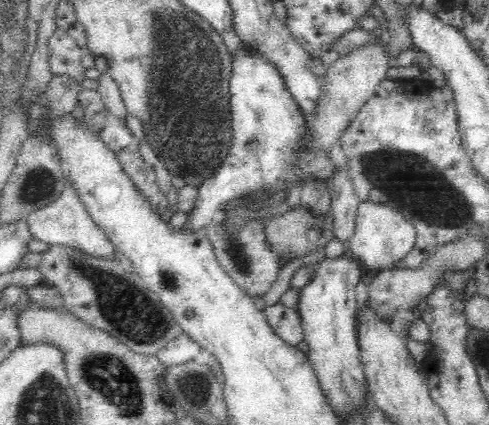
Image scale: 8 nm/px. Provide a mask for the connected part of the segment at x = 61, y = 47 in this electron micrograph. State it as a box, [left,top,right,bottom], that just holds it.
[48,25,84,82]

